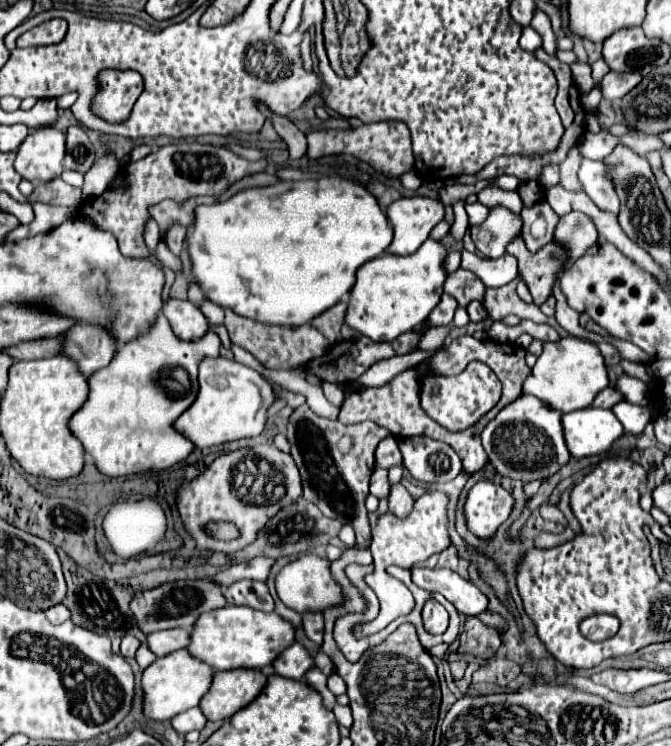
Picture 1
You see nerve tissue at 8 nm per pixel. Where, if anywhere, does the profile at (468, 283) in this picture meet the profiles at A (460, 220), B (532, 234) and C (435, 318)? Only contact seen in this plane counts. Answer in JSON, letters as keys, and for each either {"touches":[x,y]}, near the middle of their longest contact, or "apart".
{"A":"apart","B":"apart","C":{"touches":[453,297]}}

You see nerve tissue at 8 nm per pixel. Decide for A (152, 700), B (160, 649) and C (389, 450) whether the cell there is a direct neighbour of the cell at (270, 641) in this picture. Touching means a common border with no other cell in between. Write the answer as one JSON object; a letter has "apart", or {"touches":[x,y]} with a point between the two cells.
{"A":{"touches":[200,659]},"B":{"touches":[189,638]},"C":"apart"}

